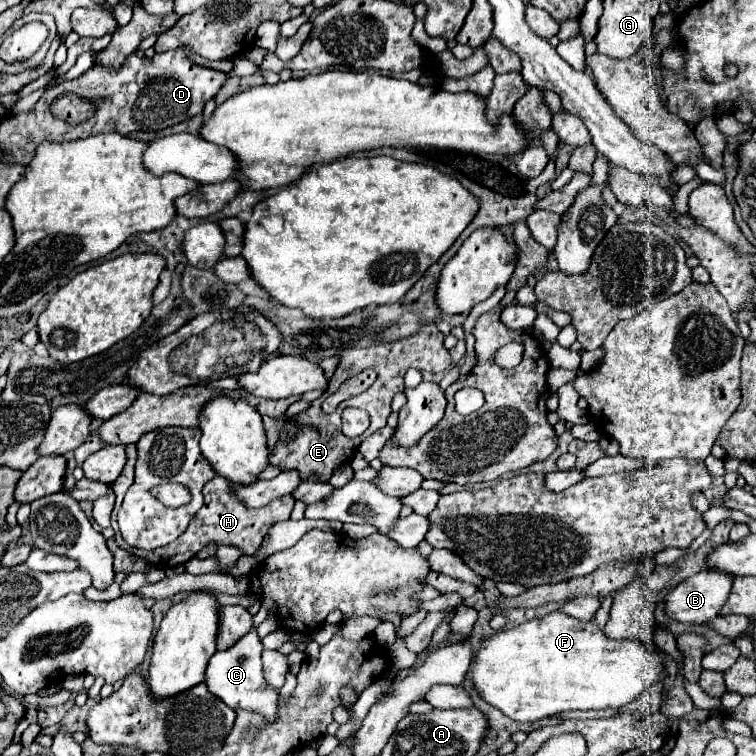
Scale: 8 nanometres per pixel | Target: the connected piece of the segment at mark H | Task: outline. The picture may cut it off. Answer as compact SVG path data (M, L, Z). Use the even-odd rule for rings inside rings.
M130 444L126 446L126 454L128 454L128 462L126 462L126 468L122 472L122 476L115 480L111 484L111 488L115 493L115 504L111 514L111 527L115 532L114 539L116 543L130 553L140 556L140 558L146 558L146 562L150 566L156 566L156 568L176 568L180 564L186 564L188 560L192 560L204 546L208 544L216 544L216 546L234 546L238 550L242 550L244 556L250 556L256 552L256 548L260 546L262 538L264 538L264 532L268 532L270 524L278 522L278 520L288 520L290 518L290 512L292 512L292 496L280 496L276 500L272 500L270 504L266 504L264 508L246 508L244 504L240 504L240 500L236 500L236 496L232 496L230 492L230 482L222 476L214 476L206 486L203 487L204 495L204 510L198 511L194 518L192 518L188 528L184 532L184 536L180 536L180 540L174 540L172 544L164 546L164 548L158 548L158 550L146 550L132 548L126 544L123 540L118 522L117 514L122 504L126 490L128 486L134 482L134 464L136 464L136 446Z

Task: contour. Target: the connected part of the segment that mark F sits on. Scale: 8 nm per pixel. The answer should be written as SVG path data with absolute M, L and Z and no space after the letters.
M556 610L510 630L500 630L490 638L482 638L476 654L476 666L468 672L468 676L484 702L502 710L508 718L526 724L566 710L620 708L636 700L652 682L656 682L662 670L662 658L646 646L636 644L636 640L608 640L602 628L598 628L592 620L582 622L562 610Z

